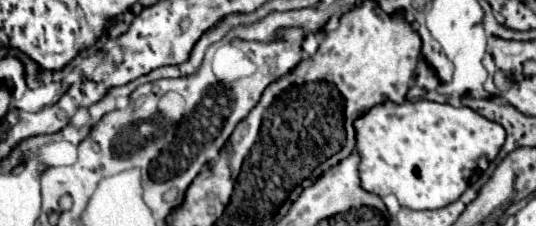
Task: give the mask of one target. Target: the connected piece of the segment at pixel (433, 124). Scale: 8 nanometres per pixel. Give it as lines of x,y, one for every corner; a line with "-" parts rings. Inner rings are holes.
428,100
418,102
384,102
374,106
366,114
362,114
356,122
356,148
354,152
360,156
360,184
370,194
384,198
386,194
394,194
400,206
410,210
438,210
452,202
456,202
462,192
474,184
480,174
490,166
490,162
498,156
506,132
500,124
476,114
474,110
460,106
454,108
450,104
436,104

